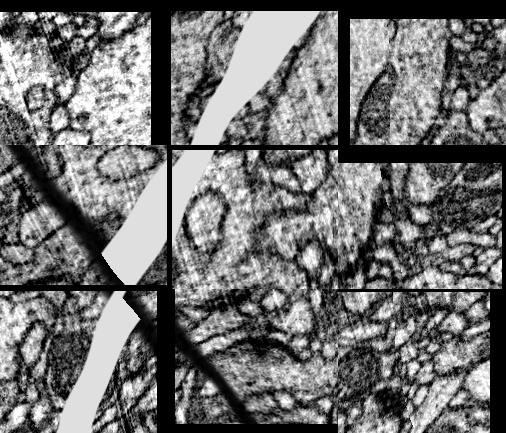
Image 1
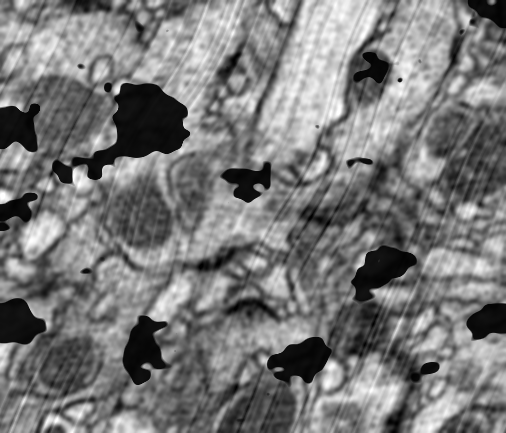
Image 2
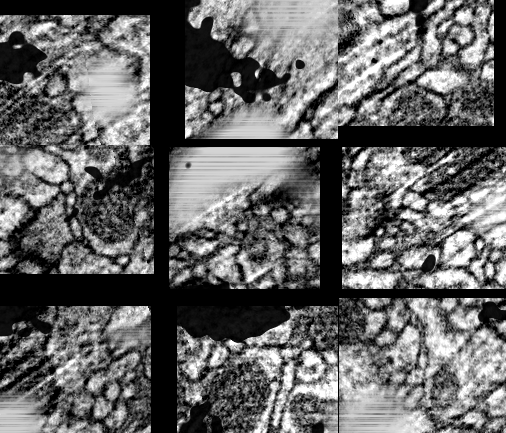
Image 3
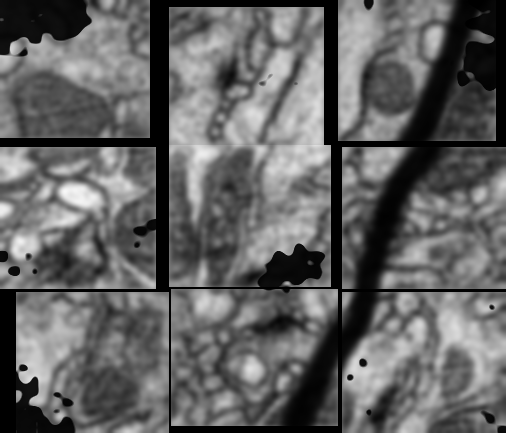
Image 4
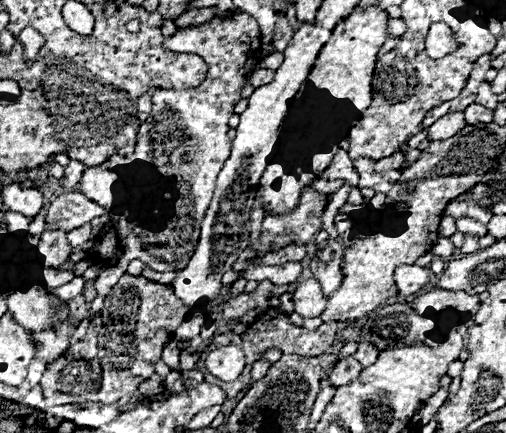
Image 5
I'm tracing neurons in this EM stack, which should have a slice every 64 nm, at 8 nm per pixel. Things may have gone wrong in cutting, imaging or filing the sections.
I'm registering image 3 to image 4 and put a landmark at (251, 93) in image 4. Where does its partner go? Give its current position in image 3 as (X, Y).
(254, 45)

